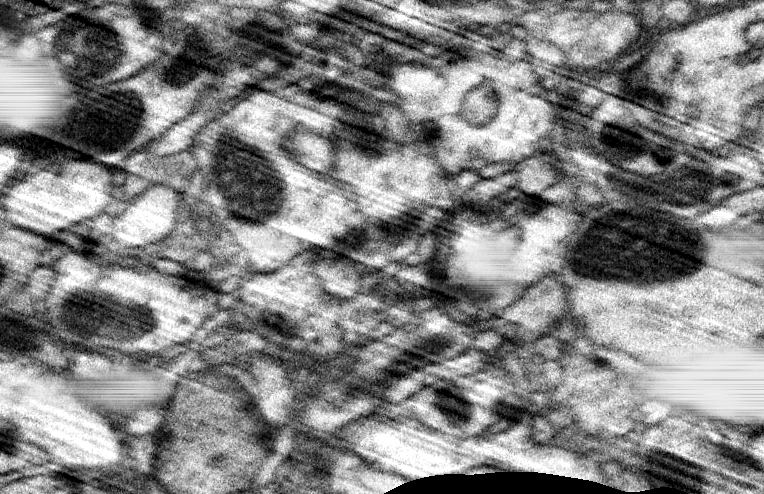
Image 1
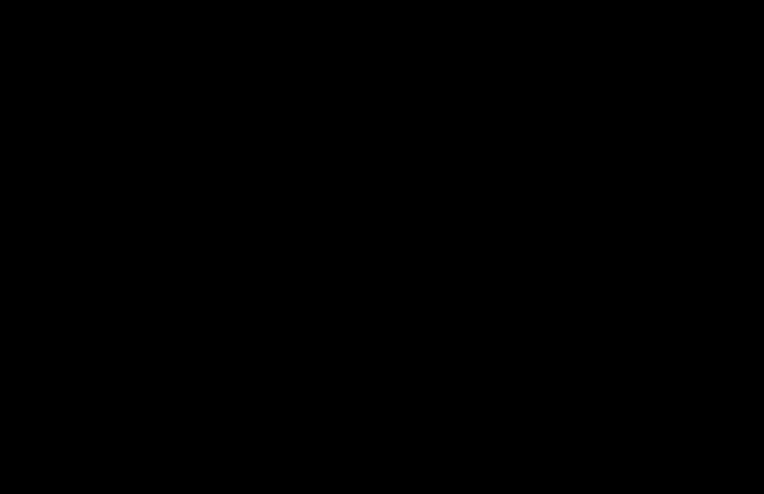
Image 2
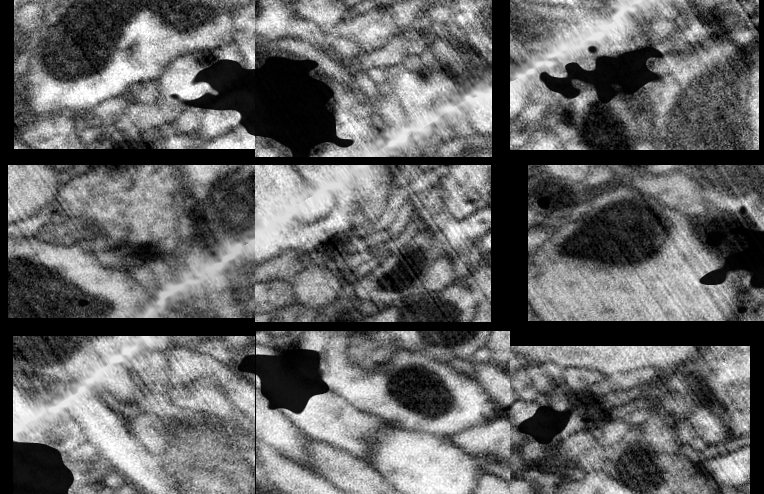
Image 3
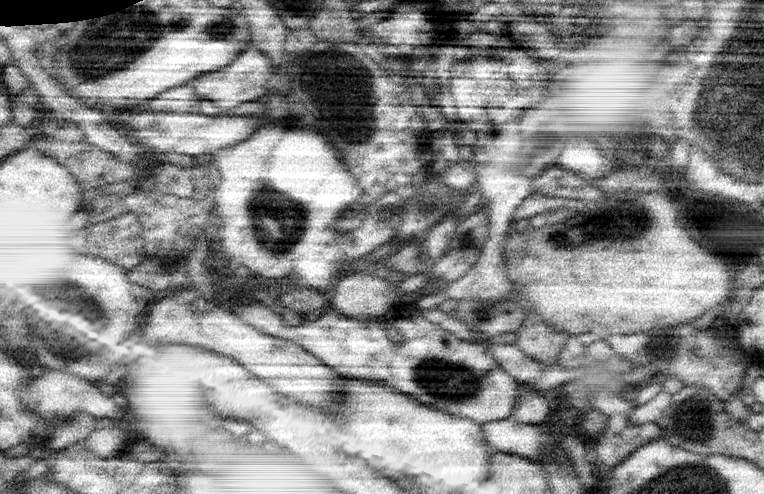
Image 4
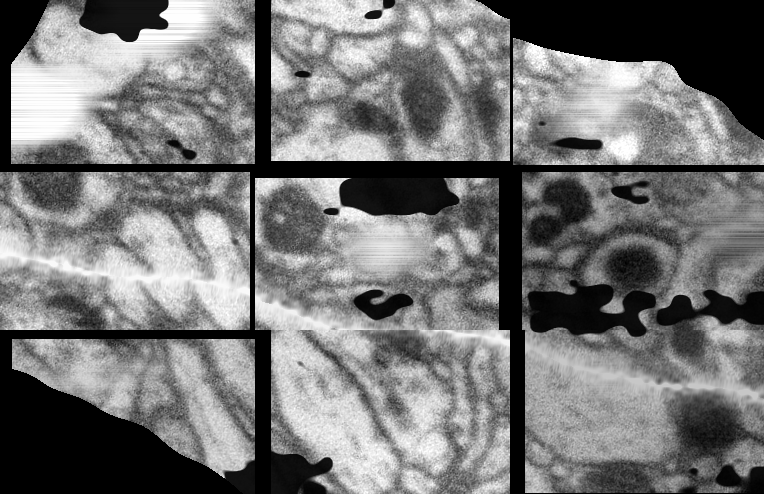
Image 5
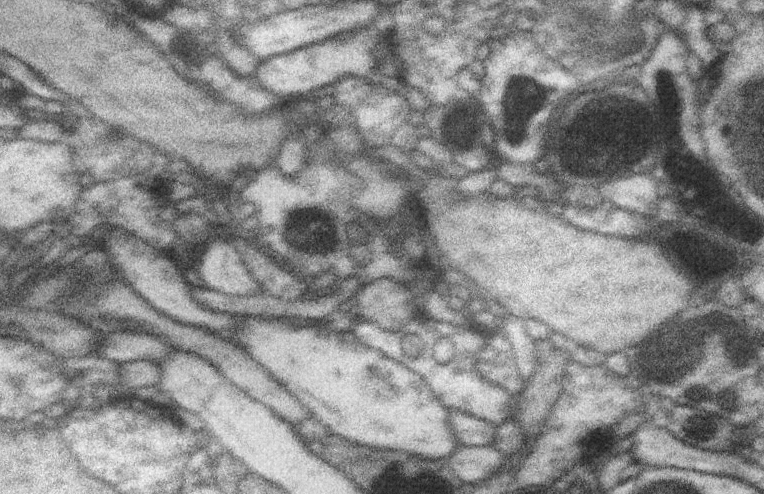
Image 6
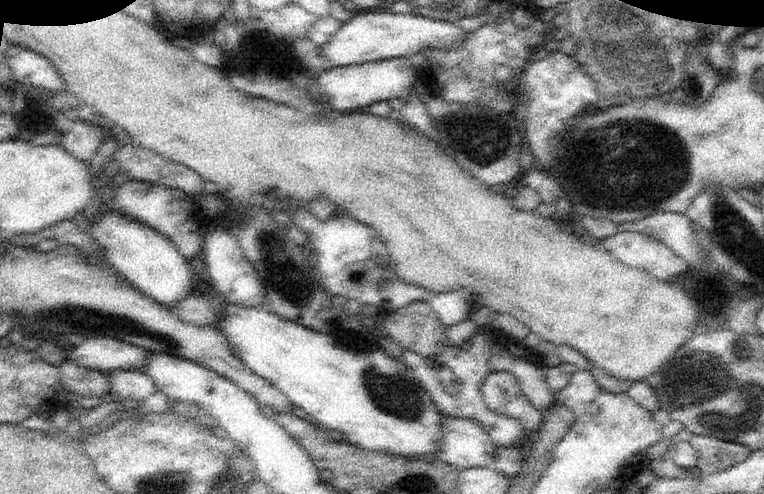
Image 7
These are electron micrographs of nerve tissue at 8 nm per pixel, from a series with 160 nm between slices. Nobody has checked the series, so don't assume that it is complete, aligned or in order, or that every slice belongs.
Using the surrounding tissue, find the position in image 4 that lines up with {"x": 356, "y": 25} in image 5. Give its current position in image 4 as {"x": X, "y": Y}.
{"x": 242, "y": 50}

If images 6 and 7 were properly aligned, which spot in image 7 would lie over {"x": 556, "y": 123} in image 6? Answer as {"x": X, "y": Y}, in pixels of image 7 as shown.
{"x": 581, "y": 152}

